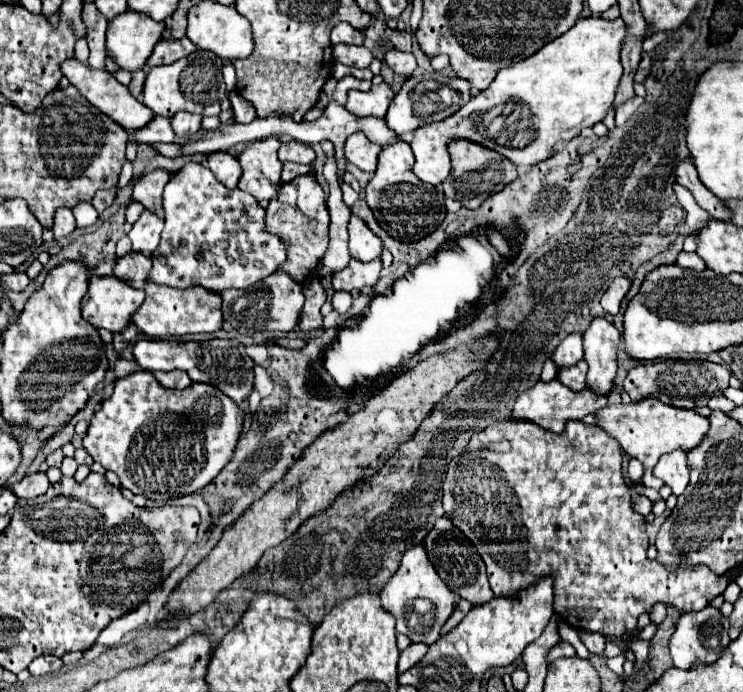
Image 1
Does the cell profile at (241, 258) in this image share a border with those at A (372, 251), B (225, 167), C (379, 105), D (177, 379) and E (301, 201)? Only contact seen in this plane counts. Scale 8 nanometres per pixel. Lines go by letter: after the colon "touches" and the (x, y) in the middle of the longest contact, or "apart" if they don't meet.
A: apart
B: touches (219, 180)
C: apart
D: apart
E: touches (278, 238)

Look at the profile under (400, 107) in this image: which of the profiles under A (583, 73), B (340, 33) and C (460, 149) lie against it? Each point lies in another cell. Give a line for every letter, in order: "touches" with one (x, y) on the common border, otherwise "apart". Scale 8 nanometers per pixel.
A: touches (437, 121)
B: apart
C: apart

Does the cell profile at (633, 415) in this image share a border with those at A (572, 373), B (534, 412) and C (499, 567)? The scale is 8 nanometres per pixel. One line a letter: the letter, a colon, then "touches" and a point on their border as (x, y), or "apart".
A: apart
B: touches (600, 409)
C: touches (610, 436)

